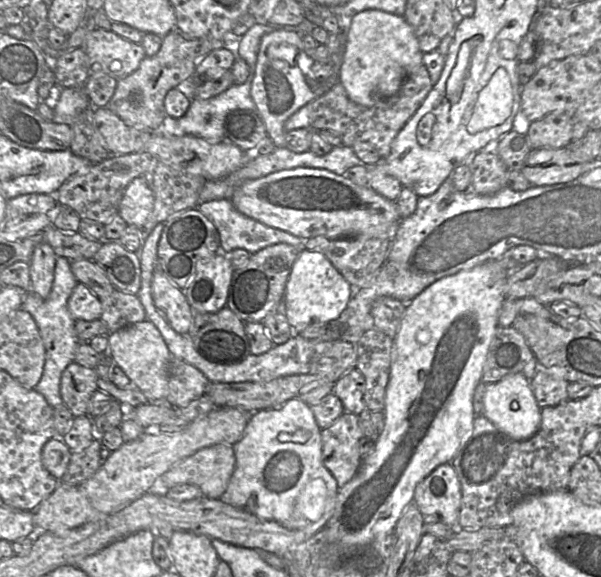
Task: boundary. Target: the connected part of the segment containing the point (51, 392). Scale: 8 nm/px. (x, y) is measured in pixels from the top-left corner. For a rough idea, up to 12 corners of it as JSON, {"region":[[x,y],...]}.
{"region":[[57,257],[46,299],[27,293],[21,309],[39,329],[45,363],[34,388],[64,405],[61,377],[81,341],[68,309],[78,281]]}

